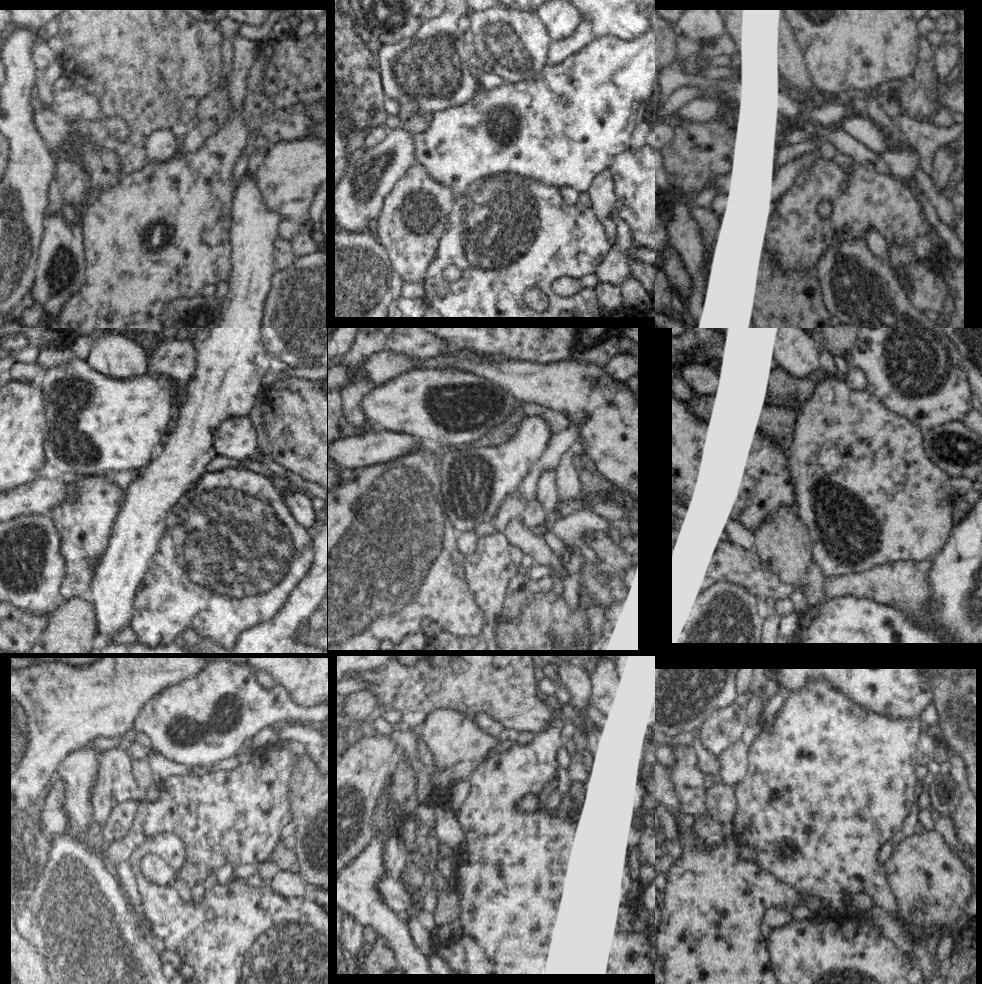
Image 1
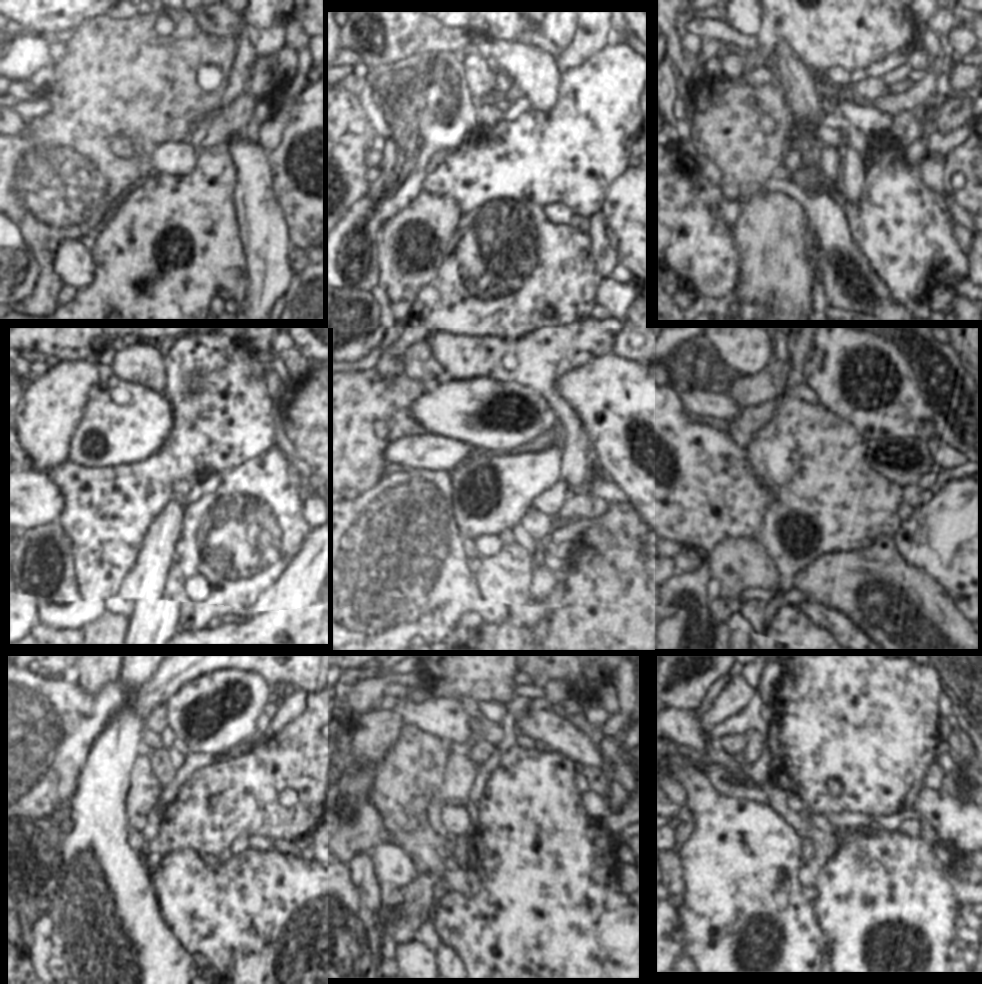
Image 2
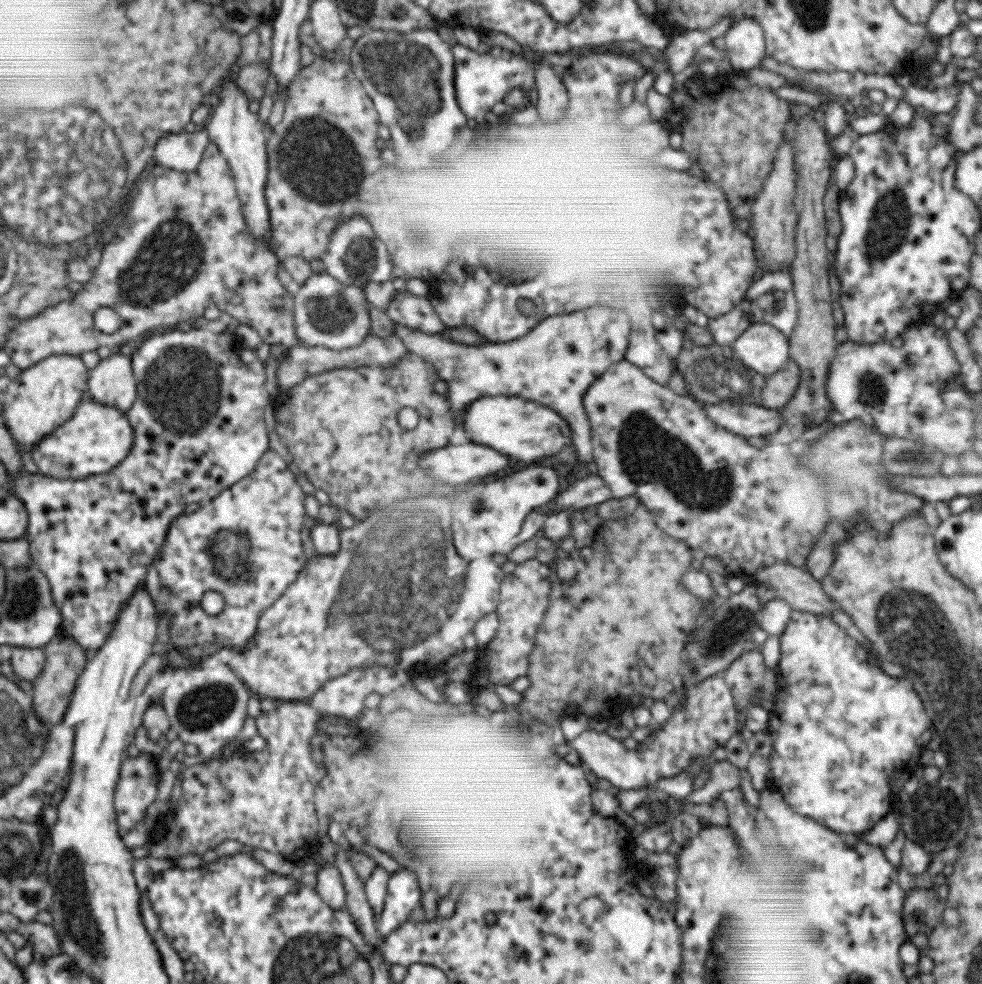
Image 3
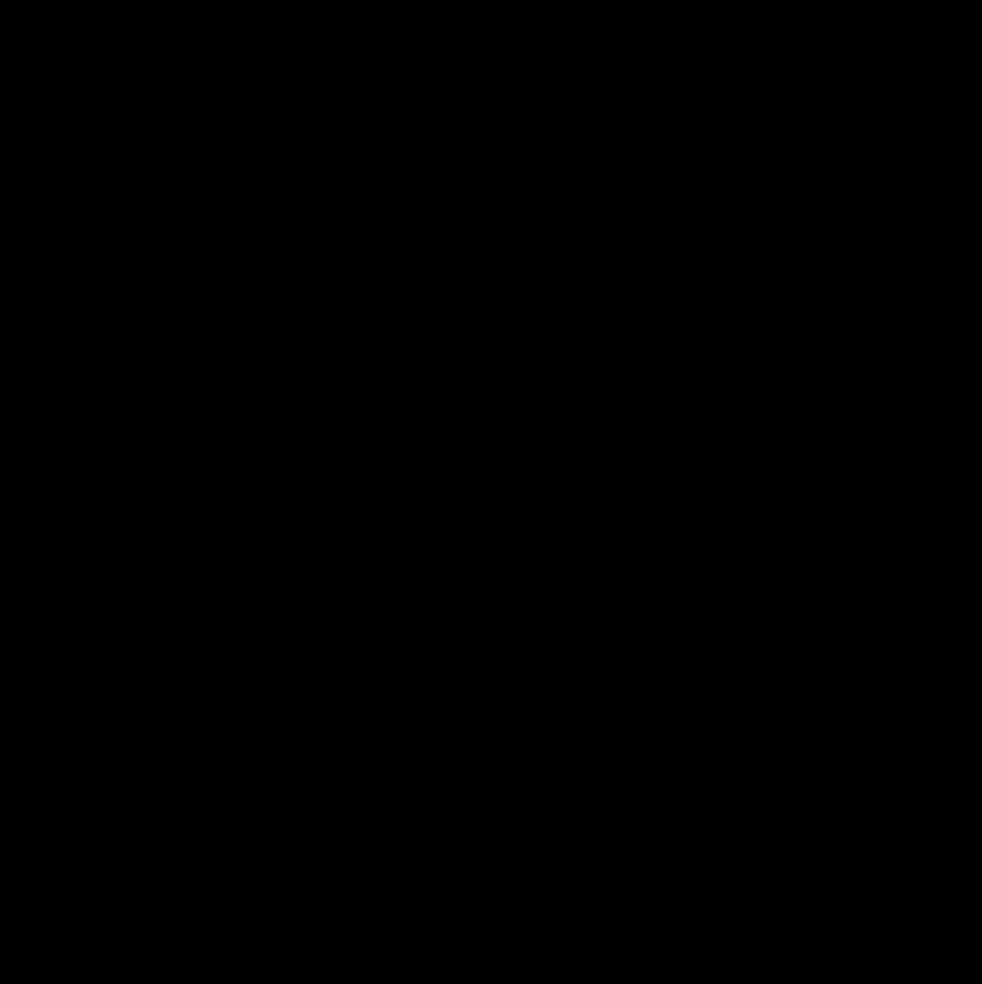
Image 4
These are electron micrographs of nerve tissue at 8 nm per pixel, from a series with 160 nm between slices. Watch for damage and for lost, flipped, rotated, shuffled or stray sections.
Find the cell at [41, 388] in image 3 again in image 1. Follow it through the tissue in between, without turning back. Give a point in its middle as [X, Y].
[9, 432]

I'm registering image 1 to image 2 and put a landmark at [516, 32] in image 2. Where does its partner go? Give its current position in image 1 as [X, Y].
[514, 7]

